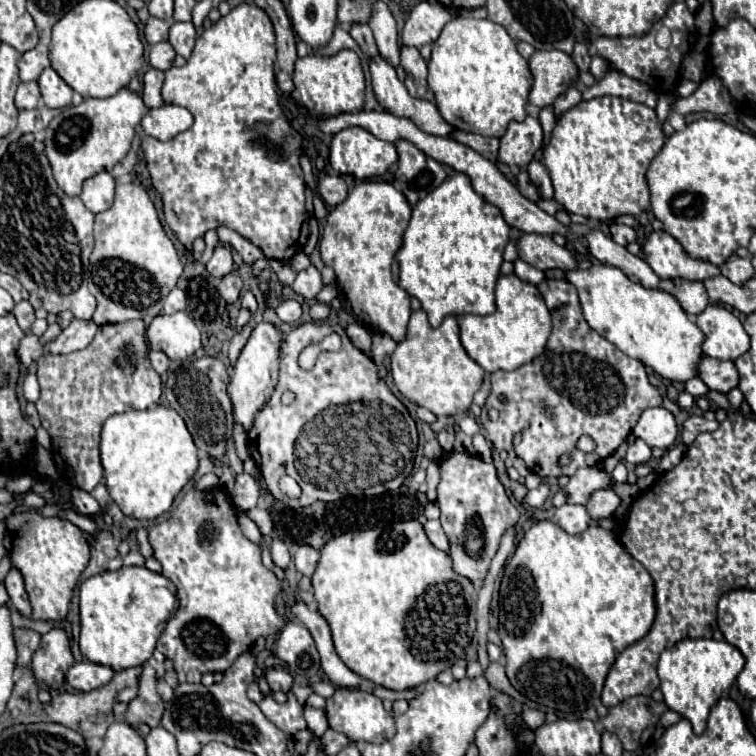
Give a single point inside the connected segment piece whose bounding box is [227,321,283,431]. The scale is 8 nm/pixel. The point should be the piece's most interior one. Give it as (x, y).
(257, 369)

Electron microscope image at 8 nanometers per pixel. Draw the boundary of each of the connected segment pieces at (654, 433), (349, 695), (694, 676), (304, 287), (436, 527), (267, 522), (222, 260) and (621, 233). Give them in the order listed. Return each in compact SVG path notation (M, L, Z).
M663 407L645 409L633 429L635 437L643 439L649 447L659 447L659 449L669 449L675 443L677 433L679 429L675 417Z
M337 689L333 697L325 701L325 715L329 727L335 731L343 731L353 741L367 741L367 743L383 743L395 735L395 721L391 713L383 709L383 703L373 693L361 689Z
M681 639L673 647L665 649L659 657L657 673L661 679L661 691L671 711L689 719L693 731L701 735L707 727L707 717L717 699L727 691L745 665L745 657L737 647L727 641L715 639Z
M311 265L309 269L301 271L295 279L295 283L291 285L295 293L299 293L305 301L313 301L317 297L317 293L323 289L323 281L321 281L321 273Z
M427 521L427 523L425 523L425 533L427 533L429 541L431 541L437 549L443 549L443 551L449 549L447 535L445 535L445 531L443 531L443 527L441 527L439 521Z
M255 507L255 509L249 511L249 517L255 521L255 525L259 527L259 531L261 531L263 535L269 535L269 533L271 533L271 529L273 529L273 521L271 521L271 515L269 515L265 509Z
M217 245L215 247L215 253L211 257L211 261L207 263L207 271L213 275L213 277L225 277L233 271L233 259L231 259L231 249L225 247L225 245Z
M613 223L611 225L611 237L615 243L619 245L627 245L627 243L633 243L635 241L635 229L627 227L627 225L619 225L619 223Z

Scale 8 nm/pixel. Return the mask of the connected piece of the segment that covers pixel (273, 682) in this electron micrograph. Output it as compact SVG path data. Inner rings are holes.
M281 667L267 669L265 679L267 679L271 691L283 691L283 693L287 693L291 689L291 685L293 685L293 677L285 669L281 669Z

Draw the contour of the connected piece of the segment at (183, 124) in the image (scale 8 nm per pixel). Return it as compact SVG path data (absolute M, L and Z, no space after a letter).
M163 105L157 109L149 109L149 113L141 119L141 127L147 135L169 141L177 133L189 129L193 125L193 115L177 105Z

